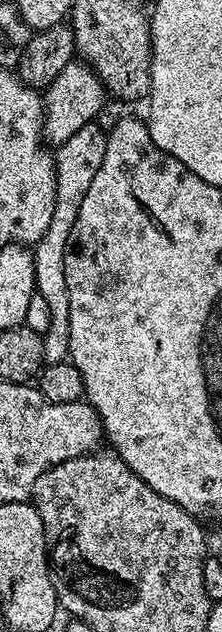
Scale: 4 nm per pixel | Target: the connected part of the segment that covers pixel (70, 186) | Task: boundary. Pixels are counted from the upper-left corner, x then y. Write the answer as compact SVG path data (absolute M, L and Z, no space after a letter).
M87 124L73 134L69 140L60 146L55 153L55 201L50 217L49 228L39 242L34 244L35 256L35 290L45 297L49 305L50 323L53 335L59 341L65 341L69 335L69 297L68 285L65 282L65 257L67 256L68 239L73 225L77 221L81 202L89 191L89 181L97 175L97 170L104 161L106 134L103 129L94 124Z

